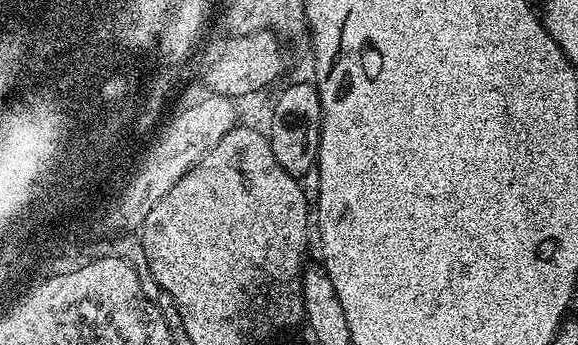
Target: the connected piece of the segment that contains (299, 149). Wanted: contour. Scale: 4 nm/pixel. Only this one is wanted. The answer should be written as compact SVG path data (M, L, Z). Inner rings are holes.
M290 82L278 96L270 116L268 139L272 154L288 174L301 177L318 163L318 147L322 137L322 103L317 87L310 82Z

